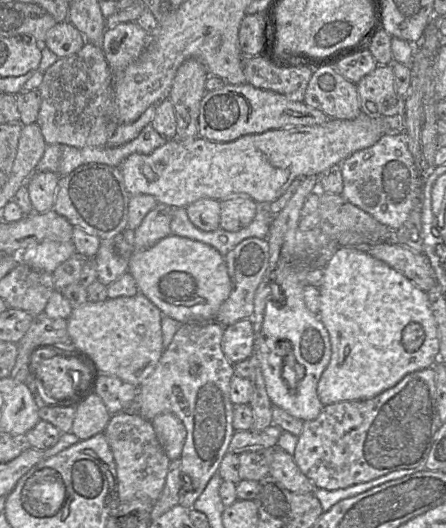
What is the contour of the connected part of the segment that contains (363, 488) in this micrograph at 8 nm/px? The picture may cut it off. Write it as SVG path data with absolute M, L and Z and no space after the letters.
M403 469L388 473L368 482L352 485L344 489L326 490L316 488L313 495L319 500L323 512L328 511L337 502L364 493L389 481L400 479L421 469Z

